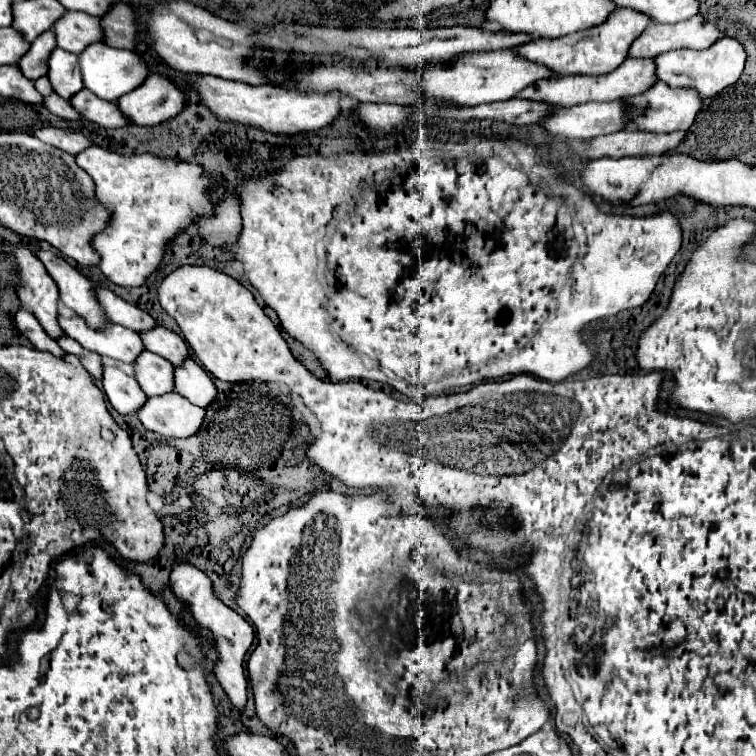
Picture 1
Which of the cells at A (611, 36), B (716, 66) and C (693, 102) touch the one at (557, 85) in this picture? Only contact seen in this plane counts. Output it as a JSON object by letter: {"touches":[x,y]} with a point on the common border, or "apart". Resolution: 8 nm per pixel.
{"A":{"touches":[592,74]},"B":{"touches":[656,69]},"C":{"touches":[641,93]}}

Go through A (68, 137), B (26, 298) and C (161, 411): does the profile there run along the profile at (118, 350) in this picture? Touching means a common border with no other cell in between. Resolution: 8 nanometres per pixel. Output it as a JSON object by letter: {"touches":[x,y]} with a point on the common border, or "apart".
{"A":"apart","B":{"touches":[59,325]},"C":"apart"}

